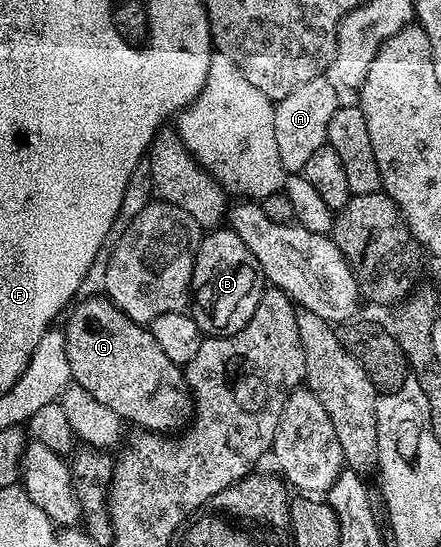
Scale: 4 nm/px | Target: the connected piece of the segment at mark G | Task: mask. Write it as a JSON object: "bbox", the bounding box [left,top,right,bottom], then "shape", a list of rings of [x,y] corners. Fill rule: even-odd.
{"bbox":[64,294,195,434],"shape":[[[104,294],[98,296],[89,296],[69,318],[69,325],[64,325],[65,345],[67,346],[67,362],[69,363],[69,374],[72,383],[83,386],[83,390],[87,390],[87,394],[92,394],[99,402],[103,402],[103,406],[107,406],[107,410],[115,410],[115,414],[119,414],[119,418],[123,422],[129,420],[138,429],[146,432],[160,432],[162,434],[177,434],[182,431],[192,421],[195,415],[195,405],[193,402],[193,394],[189,390],[189,384],[185,380],[185,373],[175,362],[171,362],[171,358],[167,358],[167,354],[163,354],[163,346],[159,346],[159,342],[155,342],[152,331],[146,325],[137,324],[131,318],[127,318],[127,314],[123,314],[123,310],[119,310],[119,306],[115,306],[112,300]]]}

